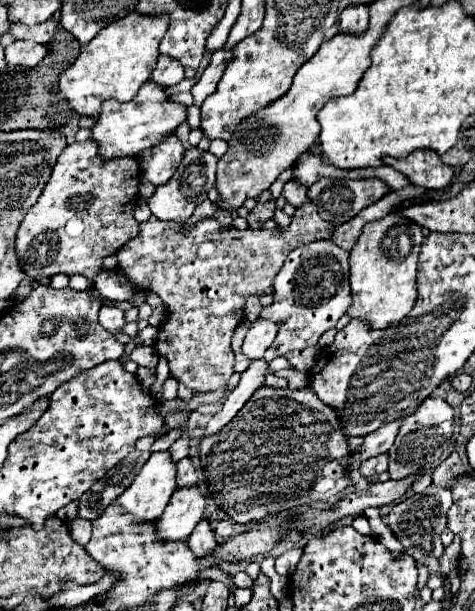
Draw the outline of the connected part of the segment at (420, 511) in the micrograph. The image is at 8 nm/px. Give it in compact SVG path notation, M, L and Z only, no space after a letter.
M431 484L423 494L413 494L405 498L403 502L395 504L391 512L385 516L387 526L395 534L395 538L405 546L405 552L413 556L419 564L423 564L429 574L437 574L443 580L447 580L441 572L441 556L443 556L443 544L441 534L447 528L447 512L451 508L451 492L443 486Z

